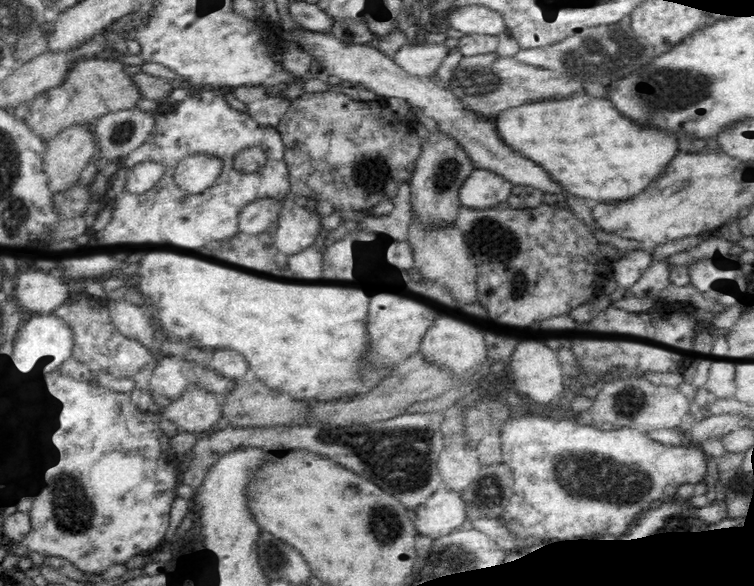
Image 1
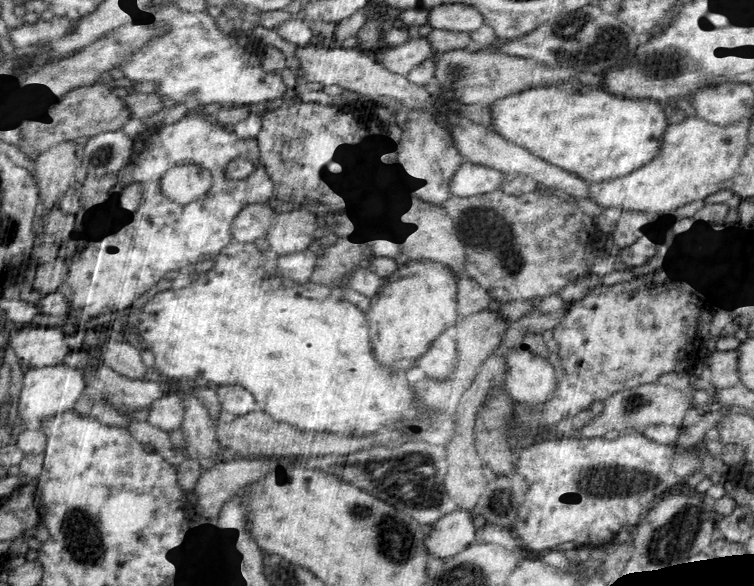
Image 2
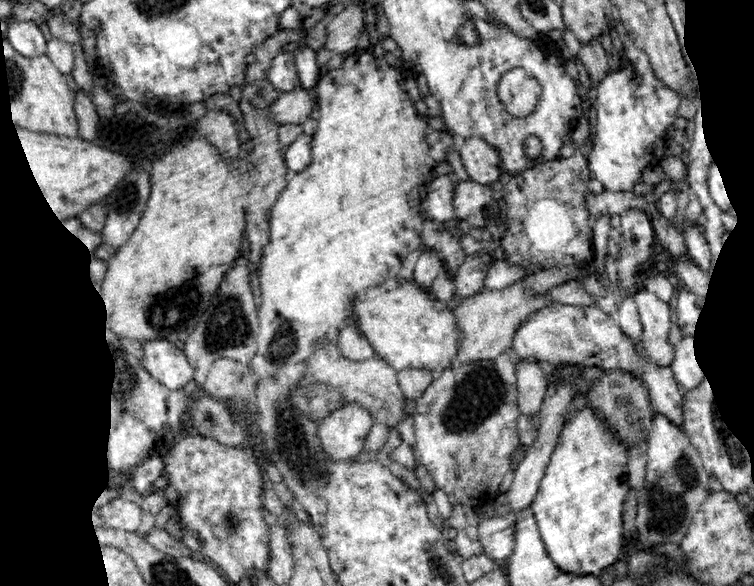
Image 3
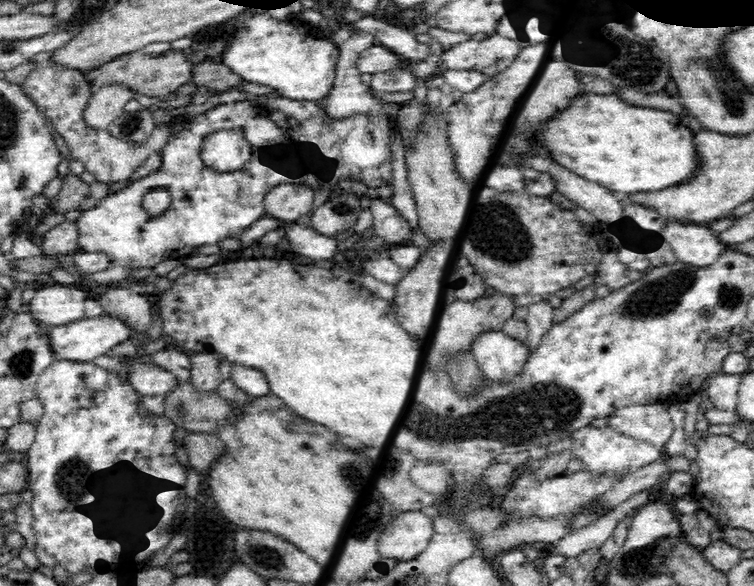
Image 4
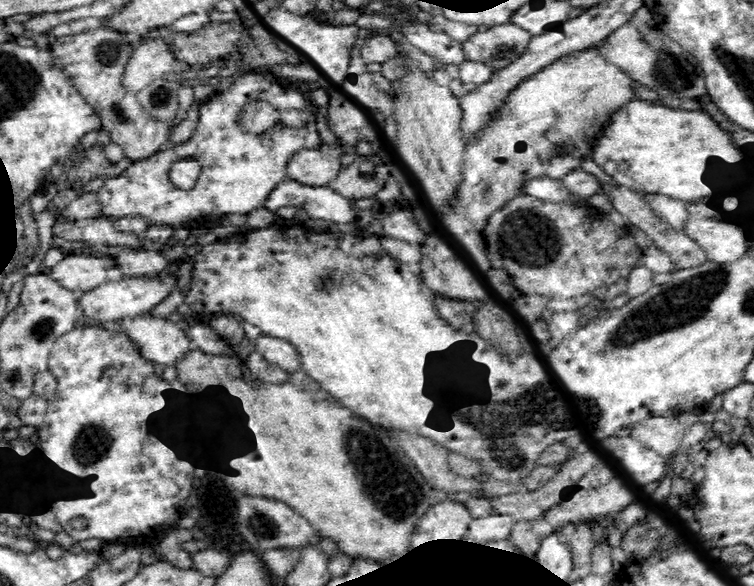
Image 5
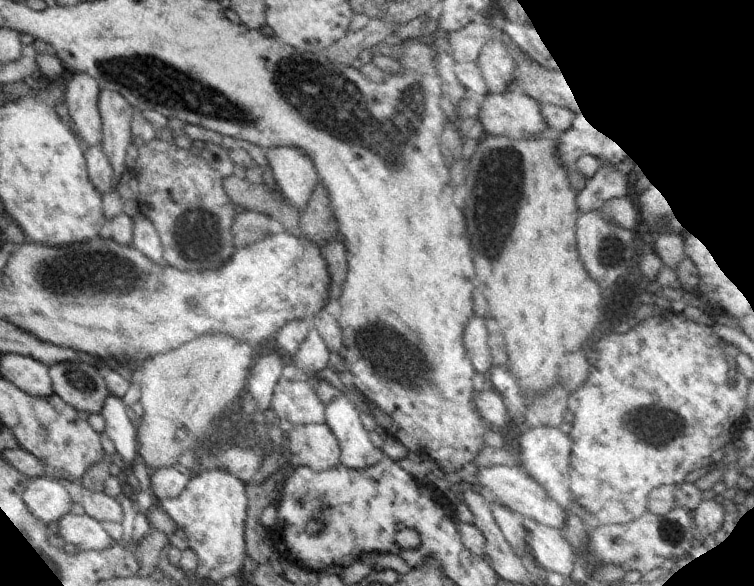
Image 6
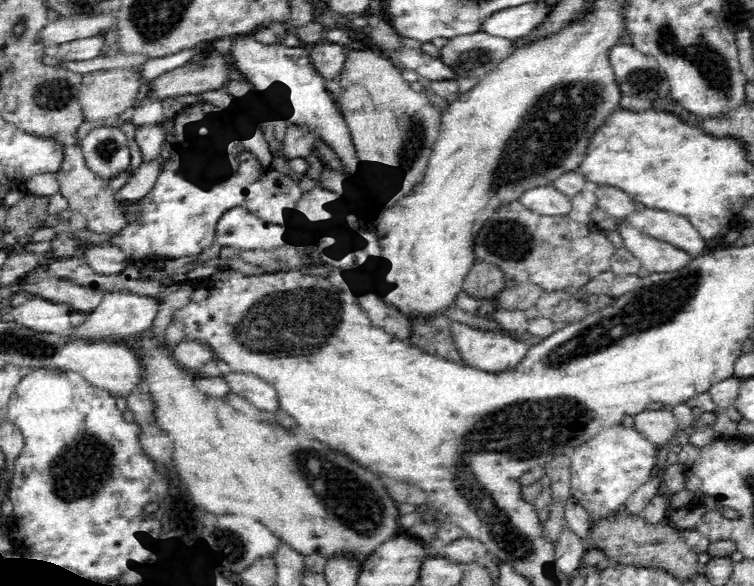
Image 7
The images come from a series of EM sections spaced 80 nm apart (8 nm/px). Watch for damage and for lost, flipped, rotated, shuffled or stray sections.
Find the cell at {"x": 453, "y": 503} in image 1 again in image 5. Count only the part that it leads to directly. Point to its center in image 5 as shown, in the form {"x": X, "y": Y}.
{"x": 439, "y": 530}

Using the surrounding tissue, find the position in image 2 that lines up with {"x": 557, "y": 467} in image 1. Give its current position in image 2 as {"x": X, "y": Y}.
{"x": 567, "y": 475}

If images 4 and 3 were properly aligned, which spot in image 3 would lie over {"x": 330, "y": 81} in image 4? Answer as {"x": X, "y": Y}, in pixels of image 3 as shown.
{"x": 608, "y": 188}

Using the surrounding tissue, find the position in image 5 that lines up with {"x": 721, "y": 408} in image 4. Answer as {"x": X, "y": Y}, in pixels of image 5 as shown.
{"x": 733, "y": 418}

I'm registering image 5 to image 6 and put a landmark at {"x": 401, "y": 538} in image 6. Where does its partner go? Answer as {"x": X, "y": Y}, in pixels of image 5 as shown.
{"x": 191, "y": 167}

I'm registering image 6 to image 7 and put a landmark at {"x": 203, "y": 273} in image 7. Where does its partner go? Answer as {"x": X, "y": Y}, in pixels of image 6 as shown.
{"x": 414, "y": 452}

